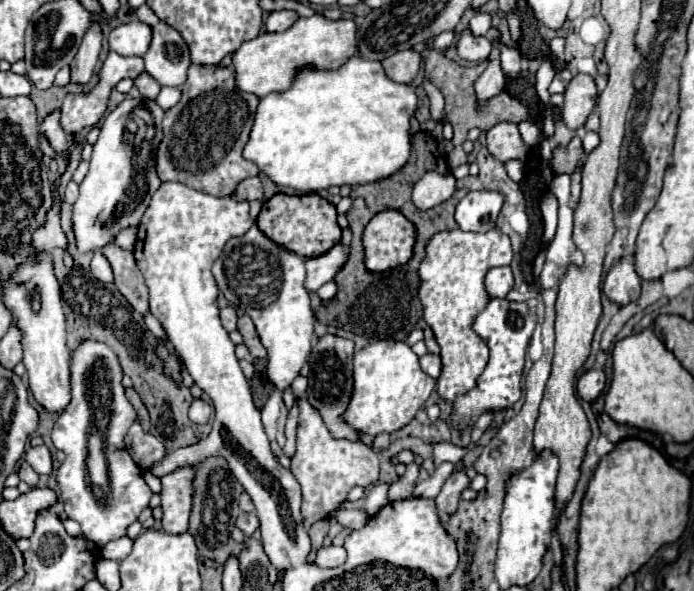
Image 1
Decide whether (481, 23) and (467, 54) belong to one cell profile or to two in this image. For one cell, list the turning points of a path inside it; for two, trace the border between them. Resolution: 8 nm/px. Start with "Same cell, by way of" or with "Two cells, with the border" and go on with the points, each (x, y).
Two cells, with the border (469, 28), (470, 32), (474, 36), (486, 37)

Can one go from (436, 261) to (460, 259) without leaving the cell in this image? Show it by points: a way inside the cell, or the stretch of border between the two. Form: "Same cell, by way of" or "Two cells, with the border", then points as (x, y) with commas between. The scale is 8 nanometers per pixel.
Same cell, by way of (438, 269)

